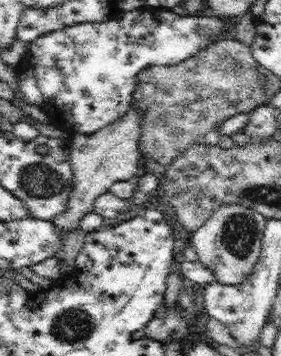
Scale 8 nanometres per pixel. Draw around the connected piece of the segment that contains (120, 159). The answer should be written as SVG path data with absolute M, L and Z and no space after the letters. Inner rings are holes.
M132 105L120 119L94 134L71 134L69 153L70 166L74 171L74 184L68 198L67 210L50 221L56 227L56 231L60 231L60 235L66 236L69 230L77 227L81 219L94 210L95 200L100 195L106 194L114 182L135 178L138 159L142 155L139 144L140 118L142 118L140 111Z

